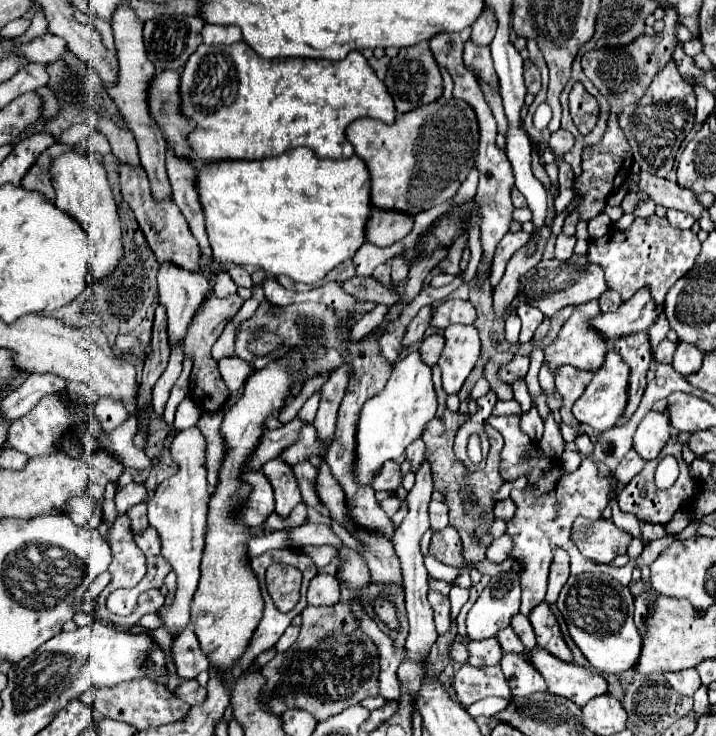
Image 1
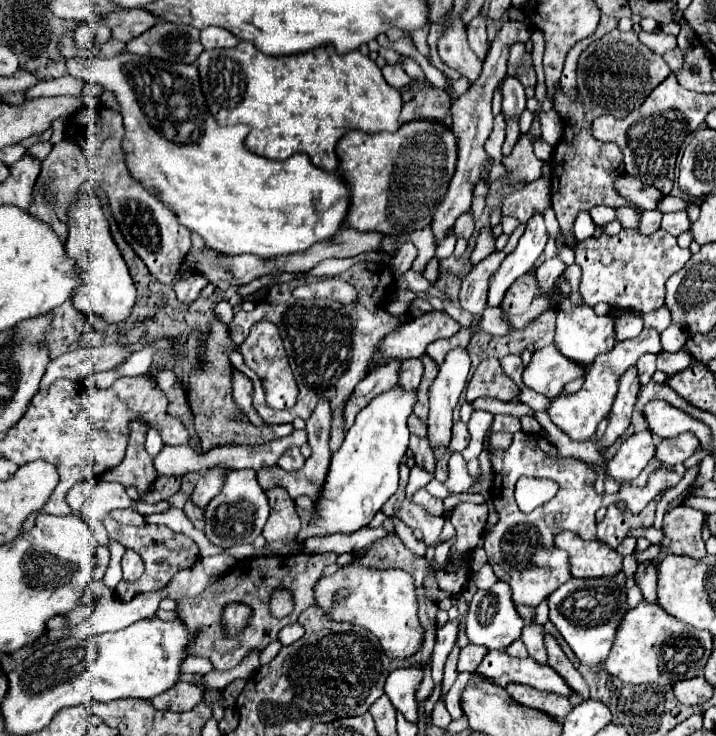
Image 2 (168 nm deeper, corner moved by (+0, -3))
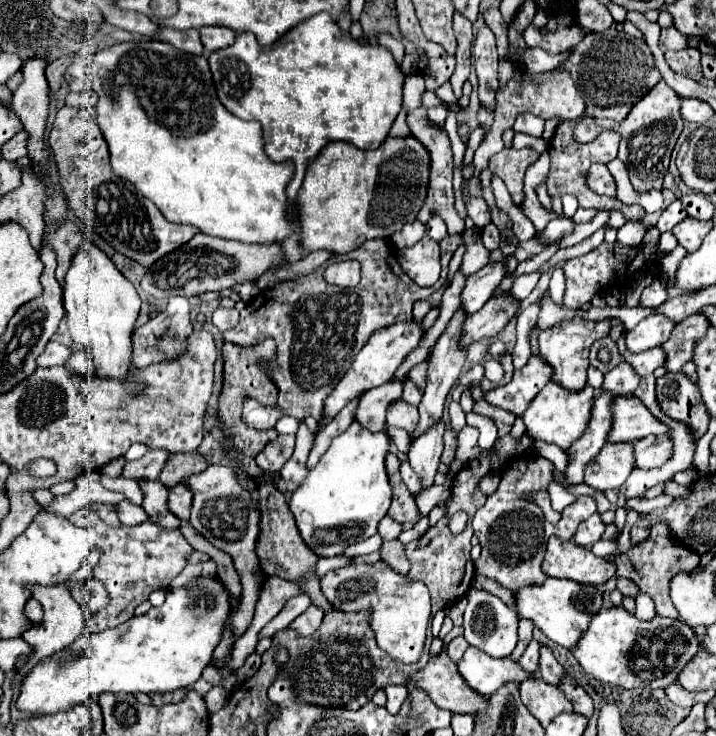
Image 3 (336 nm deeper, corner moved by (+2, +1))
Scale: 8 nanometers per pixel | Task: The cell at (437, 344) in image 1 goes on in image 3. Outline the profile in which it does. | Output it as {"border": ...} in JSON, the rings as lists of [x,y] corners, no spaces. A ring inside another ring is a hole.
{"border":[[[406,378],[398,382],[388,380],[386,384],[364,392],[356,412],[356,420],[368,430],[382,430],[386,422],[386,408],[402,396],[404,384],[406,384]]]}

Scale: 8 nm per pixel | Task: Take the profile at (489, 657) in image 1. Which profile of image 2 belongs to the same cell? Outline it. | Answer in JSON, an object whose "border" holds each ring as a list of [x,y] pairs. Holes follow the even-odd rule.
{"border":[[[468,644],[466,648],[460,650],[460,658],[458,658],[458,672],[474,672],[476,666],[480,664],[480,660],[484,658],[484,652],[488,652],[486,648]]]}

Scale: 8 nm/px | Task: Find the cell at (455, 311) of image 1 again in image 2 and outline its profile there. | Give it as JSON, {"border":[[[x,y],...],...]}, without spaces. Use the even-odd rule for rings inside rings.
{"border":[[[430,312],[416,316],[408,324],[392,330],[382,338],[382,342],[376,346],[376,352],[370,360],[370,370],[384,366],[392,360],[408,360],[408,358],[420,358],[426,352],[426,346],[440,338],[450,338],[460,330],[460,324],[452,320],[448,314],[442,312]]]}

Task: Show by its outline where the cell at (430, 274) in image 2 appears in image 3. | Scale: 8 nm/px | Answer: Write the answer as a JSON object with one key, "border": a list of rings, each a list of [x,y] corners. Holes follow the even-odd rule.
{"border":[[[424,236],[418,244],[400,250],[398,262],[418,286],[432,286],[440,276],[440,246]]]}

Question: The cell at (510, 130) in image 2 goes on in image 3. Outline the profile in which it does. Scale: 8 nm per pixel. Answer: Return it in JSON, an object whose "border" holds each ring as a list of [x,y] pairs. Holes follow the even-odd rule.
{"border":[[[544,72],[544,74],[518,74],[514,80],[510,80],[504,88],[498,88],[496,92],[496,118],[494,118],[494,124],[486,136],[486,140],[480,144],[480,148],[476,150],[474,154],[474,174],[468,178],[468,194],[470,196],[476,196],[476,198],[482,198],[482,190],[480,190],[480,174],[484,168],[488,168],[488,162],[490,162],[490,156],[498,154],[504,144],[502,144],[502,132],[512,128],[516,116],[520,112],[534,112],[536,116],[548,120],[548,118],[562,118],[562,120],[576,120],[584,114],[584,100],[582,96],[578,94],[572,78],[566,74],[566,72]],[[534,78],[540,78],[542,80],[542,86],[540,88],[534,88],[532,80]]]}

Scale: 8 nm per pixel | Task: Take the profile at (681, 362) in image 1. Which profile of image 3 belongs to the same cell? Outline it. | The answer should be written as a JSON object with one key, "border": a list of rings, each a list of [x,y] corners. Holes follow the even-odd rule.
{"border":[[[624,328],[622,336],[620,336],[618,340],[618,350],[620,350],[620,354],[624,356],[624,360],[632,364],[632,368],[636,370],[638,376],[644,378],[644,376],[652,374],[658,366],[664,366],[664,364],[666,364],[666,352],[662,352],[660,346],[658,346],[658,348],[650,348],[650,350],[640,352],[640,354],[632,354],[625,346],[626,332],[628,332],[628,330]]]}

